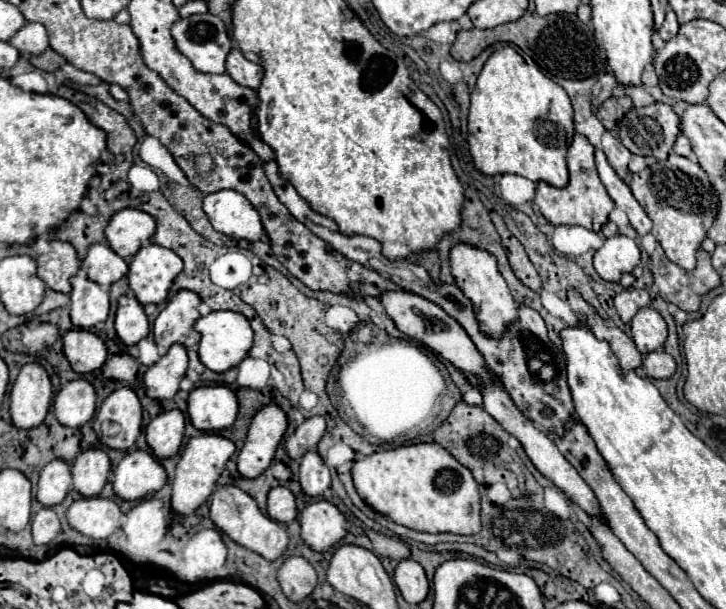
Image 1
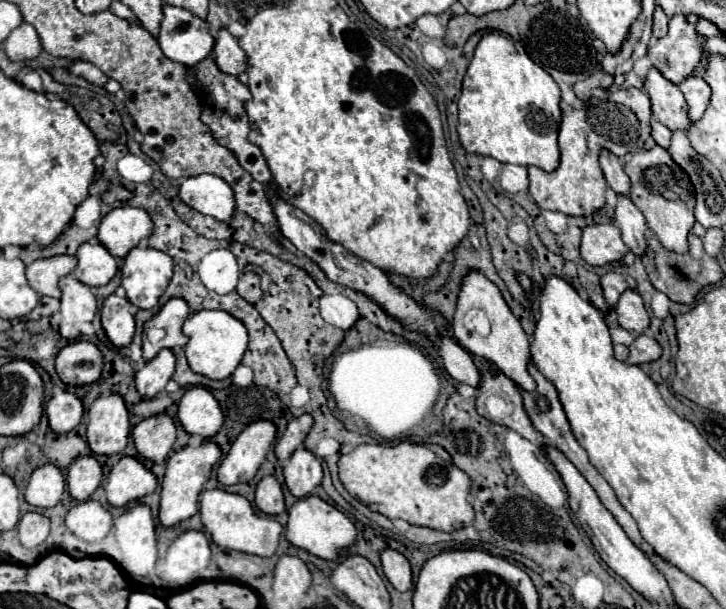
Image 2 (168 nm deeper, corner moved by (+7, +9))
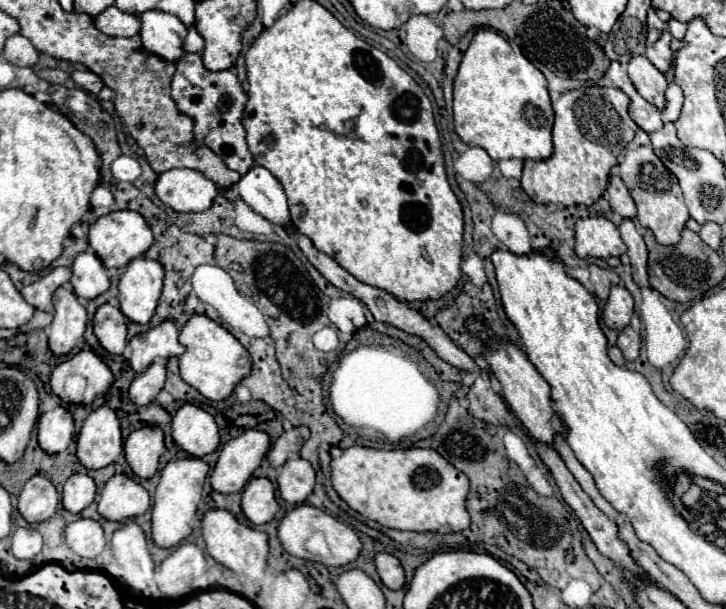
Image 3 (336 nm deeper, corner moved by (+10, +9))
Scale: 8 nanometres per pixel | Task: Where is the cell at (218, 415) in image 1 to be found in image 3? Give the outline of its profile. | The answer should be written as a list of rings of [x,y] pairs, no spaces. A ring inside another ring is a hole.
[[[184,404],[172,418],[174,442],[194,458],[212,454],[218,444],[218,426],[214,418],[194,404]]]

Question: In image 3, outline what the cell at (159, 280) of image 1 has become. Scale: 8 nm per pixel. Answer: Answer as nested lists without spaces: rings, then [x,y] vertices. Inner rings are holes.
[[[136,258],[126,266],[126,272],[118,284],[120,310],[130,322],[146,324],[156,310],[162,294],[164,268],[160,262],[148,258]]]

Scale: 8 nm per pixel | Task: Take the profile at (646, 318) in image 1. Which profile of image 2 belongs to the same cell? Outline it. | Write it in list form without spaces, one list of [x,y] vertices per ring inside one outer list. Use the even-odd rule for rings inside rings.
[[[625,290],[615,310],[619,316],[619,324],[633,336],[639,336],[643,330],[649,328],[649,312],[643,298],[635,290]]]

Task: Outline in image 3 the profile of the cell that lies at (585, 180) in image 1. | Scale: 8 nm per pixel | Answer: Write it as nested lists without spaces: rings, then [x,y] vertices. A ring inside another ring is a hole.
[[[588,86],[588,88],[576,88],[560,94],[554,102],[554,130],[552,130],[552,142],[554,152],[546,160],[524,160],[524,172],[522,172],[522,188],[524,192],[538,204],[556,204],[556,206],[576,206],[594,204],[608,186],[608,176],[612,166],[618,160],[618,154],[624,150],[624,146],[634,138],[638,126],[628,114],[628,96],[612,86]]]

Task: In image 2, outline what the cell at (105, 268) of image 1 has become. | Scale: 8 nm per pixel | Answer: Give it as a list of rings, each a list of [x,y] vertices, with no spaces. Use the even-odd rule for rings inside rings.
[[[99,242],[81,244],[77,252],[77,260],[79,264],[75,268],[75,276],[87,286],[107,284],[119,268],[117,258]]]

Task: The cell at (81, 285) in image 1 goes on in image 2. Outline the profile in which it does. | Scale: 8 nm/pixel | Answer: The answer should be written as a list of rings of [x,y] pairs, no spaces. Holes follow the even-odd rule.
[[[67,274],[59,280],[61,296],[61,324],[59,334],[63,338],[75,340],[79,338],[79,324],[91,322],[97,314],[97,298],[91,288],[75,278],[75,274]]]

